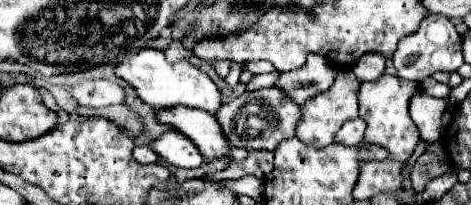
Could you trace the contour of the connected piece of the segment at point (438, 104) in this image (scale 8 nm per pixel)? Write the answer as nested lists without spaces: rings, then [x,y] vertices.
[[[422,90],[410,102],[410,116],[420,128],[420,138],[426,144],[426,148],[430,148],[434,142],[442,138],[444,128],[440,116],[446,110],[446,104],[448,98],[432,98]]]

